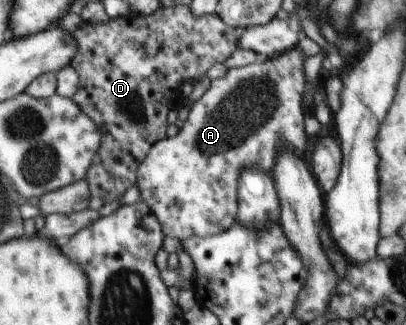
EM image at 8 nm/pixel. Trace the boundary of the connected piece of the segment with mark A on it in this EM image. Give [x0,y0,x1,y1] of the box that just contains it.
[136,45,307,240]

